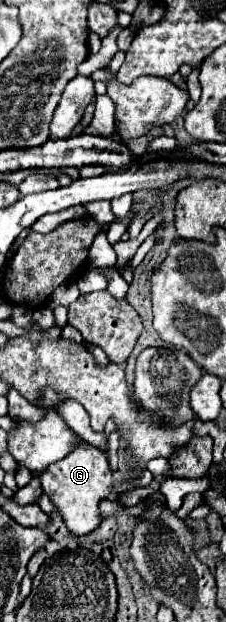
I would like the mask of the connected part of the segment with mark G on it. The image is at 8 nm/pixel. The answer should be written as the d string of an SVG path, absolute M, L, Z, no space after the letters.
M78 438L78 444L72 446L72 452L66 458L50 464L44 472L38 474L38 478L40 478L44 494L56 504L56 508L64 516L68 530L78 536L92 532L102 522L100 512L98 512L100 500L104 500L104 498L114 500L114 494L110 492L114 478L108 468L106 454L80 438Z

